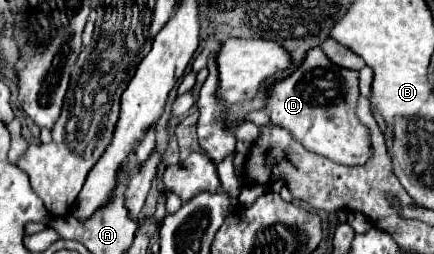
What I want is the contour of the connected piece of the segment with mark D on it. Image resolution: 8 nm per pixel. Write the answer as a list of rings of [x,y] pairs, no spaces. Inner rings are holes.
[[[315,47],[307,53],[303,65],[295,73],[277,83],[265,111],[269,113],[271,123],[287,129],[309,151],[341,165],[365,165],[373,155],[373,147],[369,127],[357,119],[357,77],[359,71],[337,67],[319,47]],[[343,107],[347,107],[349,115],[341,113]]]

